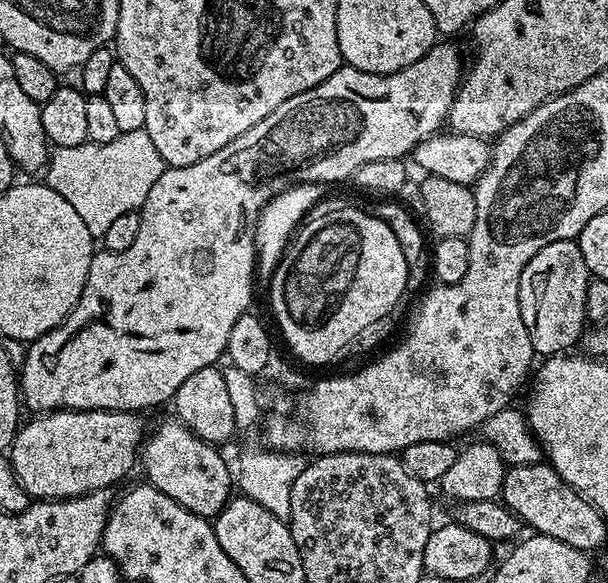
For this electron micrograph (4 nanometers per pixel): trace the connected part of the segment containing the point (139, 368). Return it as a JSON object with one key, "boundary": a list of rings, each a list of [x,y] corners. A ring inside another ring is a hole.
{"boundary":[[[438,42],[426,54],[422,54],[422,58],[418,58],[418,62],[414,62],[410,66],[406,66],[402,70],[398,70],[394,74],[370,74],[363,72],[357,68],[342,66],[334,74],[330,74],[330,78],[326,78],[326,82],[322,82],[318,86],[314,86],[310,90],[306,90],[302,94],[298,94],[294,98],[286,98],[286,102],[282,102],[282,106],[278,106],[278,110],[274,110],[274,114],[266,114],[266,118],[262,118],[258,122],[258,126],[246,130],[246,134],[236,135],[232,144],[222,146],[222,150],[218,150],[214,154],[210,154],[210,158],[202,158],[202,162],[194,162],[194,166],[178,166],[177,168],[165,167],[163,174],[158,178],[158,182],[151,187],[149,194],[143,207],[140,208],[140,225],[138,226],[138,234],[131,244],[130,250],[122,250],[121,252],[97,251],[90,262],[90,274],[86,274],[86,286],[82,290],[82,298],[78,298],[78,302],[74,306],[74,310],[70,310],[70,314],[58,325],[54,330],[50,330],[46,334],[42,334],[42,338],[31,341],[27,345],[28,353],[24,356],[24,365],[21,363],[18,368],[18,383],[20,385],[20,395],[22,404],[25,409],[33,408],[33,413],[47,414],[49,412],[58,412],[61,410],[71,410],[73,412],[89,412],[89,410],[102,410],[103,412],[135,412],[139,413],[140,408],[156,408],[159,404],[164,404],[175,397],[178,386],[182,386],[182,382],[186,382],[186,378],[190,378],[190,374],[194,374],[197,370],[213,367],[217,363],[216,359],[223,357],[228,350],[230,342],[230,330],[234,330],[234,322],[238,322],[238,318],[242,318],[242,314],[249,311],[252,305],[252,284],[254,285],[254,277],[256,275],[256,221],[261,210],[274,199],[278,194],[282,194],[287,188],[291,188],[293,184],[319,184],[327,186],[327,184],[336,184],[339,180],[345,182],[351,181],[354,170],[358,166],[366,166],[366,162],[382,162],[383,160],[404,160],[411,153],[413,148],[418,147],[420,143],[430,136],[435,136],[437,132],[445,127],[448,119],[448,111],[456,97],[456,89],[460,87],[462,79],[462,68],[460,72],[460,52],[452,45],[452,42]]]}

